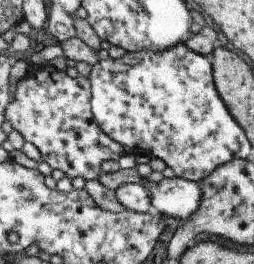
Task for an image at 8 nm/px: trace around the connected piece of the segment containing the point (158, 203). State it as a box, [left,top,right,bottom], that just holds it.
[142,176,201,220]

